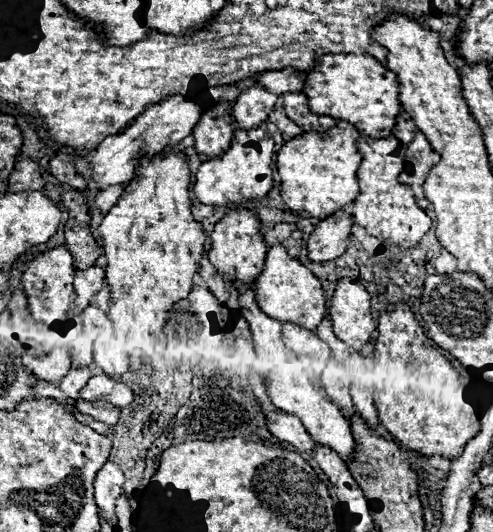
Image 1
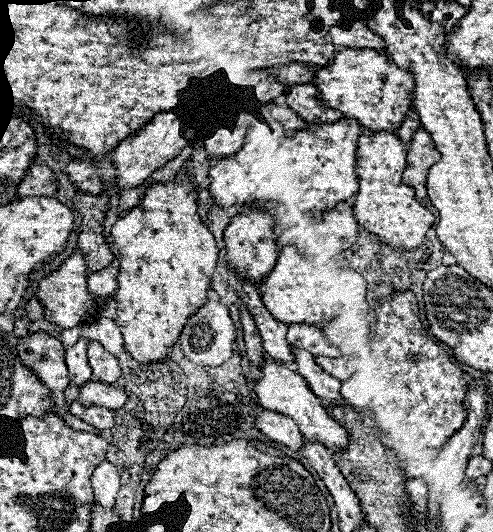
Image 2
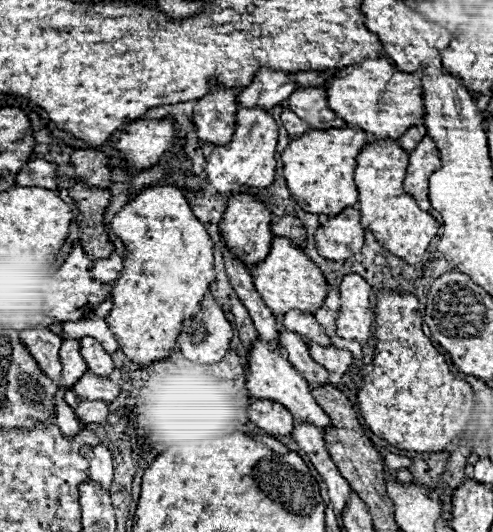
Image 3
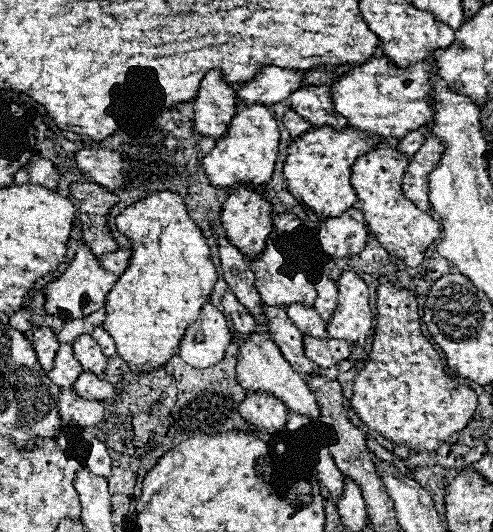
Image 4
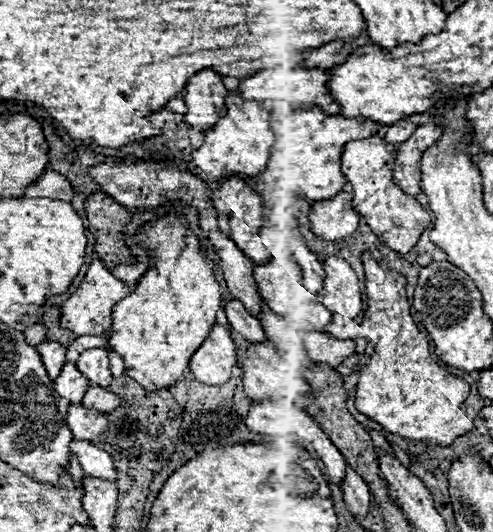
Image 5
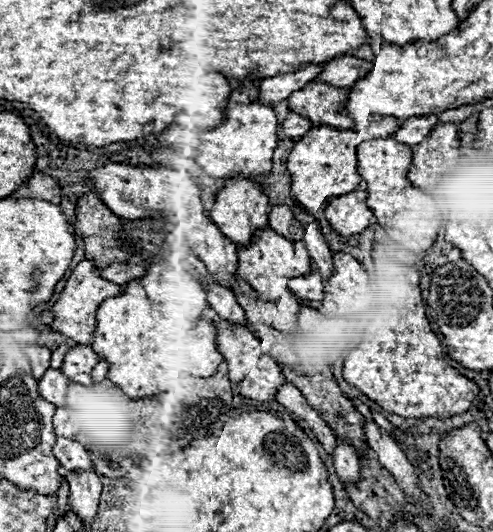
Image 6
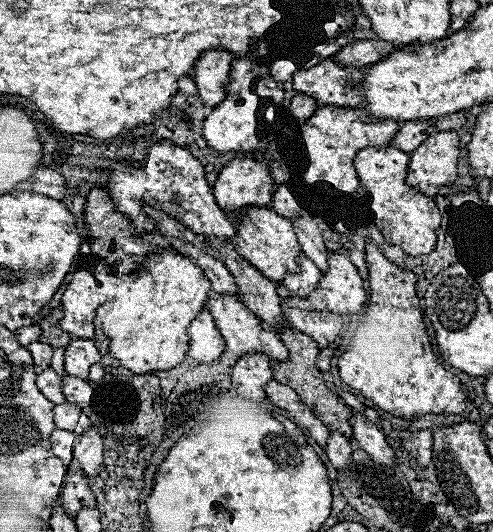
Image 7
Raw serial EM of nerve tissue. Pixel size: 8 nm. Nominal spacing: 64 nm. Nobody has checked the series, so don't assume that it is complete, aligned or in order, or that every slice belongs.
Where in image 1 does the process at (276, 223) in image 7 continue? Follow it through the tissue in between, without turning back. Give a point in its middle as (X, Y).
(287, 290)

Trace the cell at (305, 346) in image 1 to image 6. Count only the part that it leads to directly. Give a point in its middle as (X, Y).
(309, 288)

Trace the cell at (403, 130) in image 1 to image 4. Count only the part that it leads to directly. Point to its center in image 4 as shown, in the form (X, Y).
(406, 233)

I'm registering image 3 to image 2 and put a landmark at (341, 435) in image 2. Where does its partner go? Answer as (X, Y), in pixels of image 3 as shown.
(337, 428)

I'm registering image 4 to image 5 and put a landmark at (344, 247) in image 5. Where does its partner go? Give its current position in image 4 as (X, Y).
(354, 261)

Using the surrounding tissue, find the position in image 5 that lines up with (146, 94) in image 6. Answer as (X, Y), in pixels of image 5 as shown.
(140, 76)

